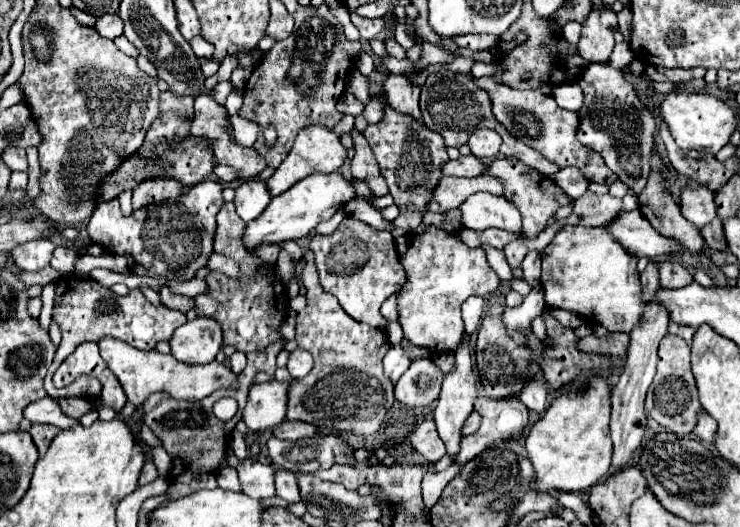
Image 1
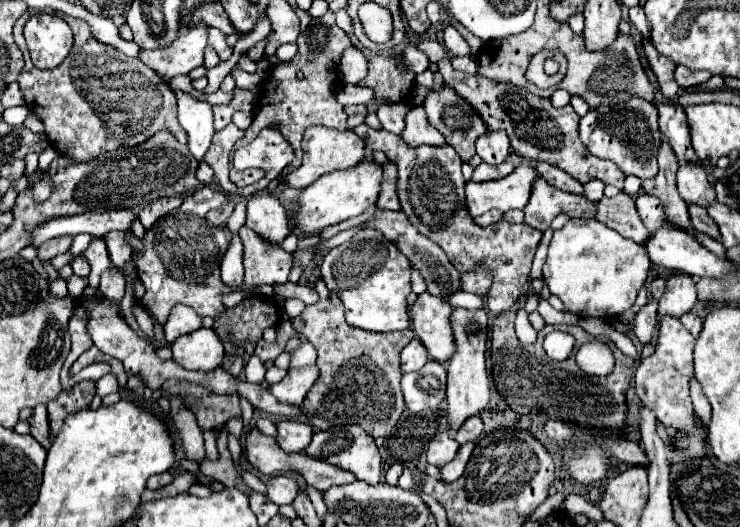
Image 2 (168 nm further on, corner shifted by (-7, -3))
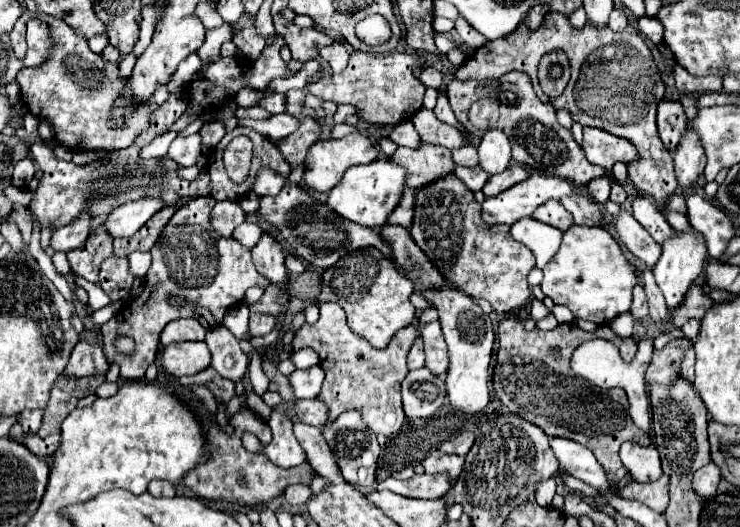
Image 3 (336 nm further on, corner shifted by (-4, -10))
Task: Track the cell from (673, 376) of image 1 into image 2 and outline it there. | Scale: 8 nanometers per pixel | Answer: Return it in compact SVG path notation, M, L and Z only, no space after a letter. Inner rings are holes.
M664 317L660 323L660 337L656 353L648 359L642 359L636 369L636 393L642 399L644 407L656 413L656 419L676 431L692 431L696 427L696 417L690 401L690 379L694 377L692 349L694 337L682 327L674 317Z

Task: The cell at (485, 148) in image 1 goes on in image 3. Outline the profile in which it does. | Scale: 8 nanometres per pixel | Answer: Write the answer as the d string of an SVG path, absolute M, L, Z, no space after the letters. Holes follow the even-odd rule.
M489 130L481 138L479 144L479 166L489 172L497 174L503 172L511 162L511 144L501 130Z

